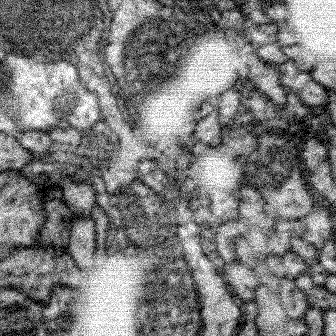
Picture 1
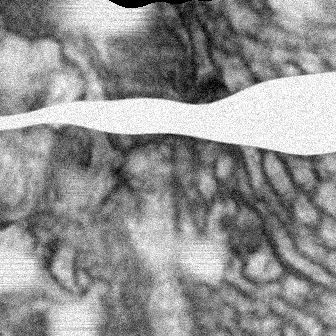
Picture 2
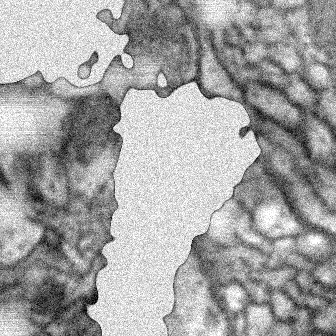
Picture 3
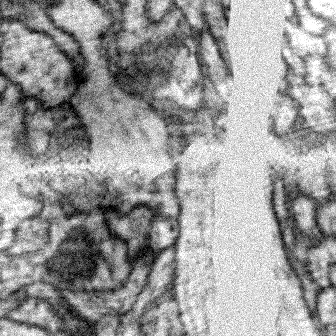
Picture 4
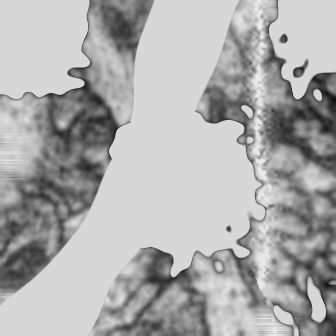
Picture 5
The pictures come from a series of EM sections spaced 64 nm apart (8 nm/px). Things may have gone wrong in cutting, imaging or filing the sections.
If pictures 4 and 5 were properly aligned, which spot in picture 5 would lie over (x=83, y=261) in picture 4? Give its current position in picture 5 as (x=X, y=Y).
(x=27, y=269)

